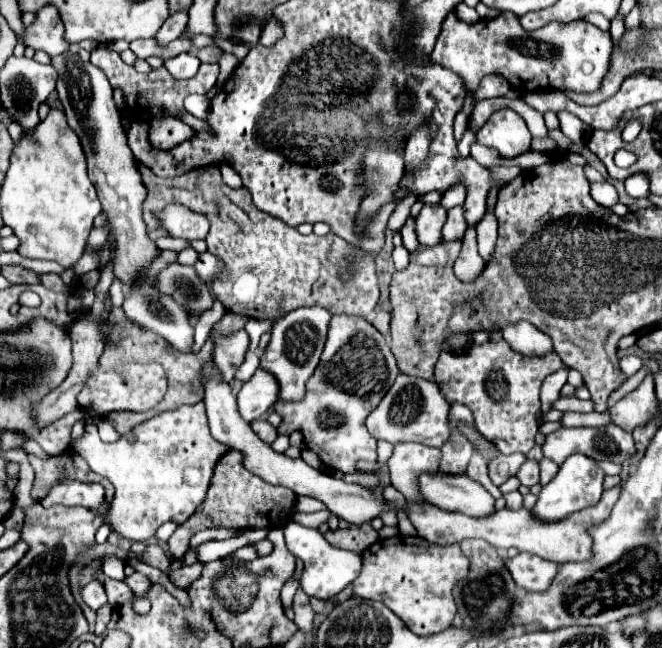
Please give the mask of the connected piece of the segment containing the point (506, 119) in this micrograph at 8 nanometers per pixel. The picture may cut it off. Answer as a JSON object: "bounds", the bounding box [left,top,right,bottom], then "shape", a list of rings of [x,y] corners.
{"bounds":[478,110,530,158],"shape":[[[498,110],[478,130],[478,142],[496,148],[504,158],[516,158],[530,150],[530,130],[514,110]]]}

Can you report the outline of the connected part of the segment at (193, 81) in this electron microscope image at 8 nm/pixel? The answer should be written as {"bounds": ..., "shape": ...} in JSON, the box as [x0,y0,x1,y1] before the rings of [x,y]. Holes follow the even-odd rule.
{"bounds":[90,46,218,118],"shape":[[[96,46],[96,50],[90,56],[90,62],[106,74],[112,88],[124,90],[126,104],[132,110],[132,114],[136,114],[136,118],[152,118],[158,114],[176,116],[176,112],[182,108],[184,98],[188,94],[206,94],[216,84],[216,78],[218,78],[218,64],[200,64],[198,74],[194,78],[188,78],[188,80],[172,78],[164,66],[160,66],[148,74],[140,74],[134,70],[134,66],[124,64],[122,58],[118,56],[118,52],[110,50],[108,46]],[[150,74],[158,74],[158,76],[150,76]],[[152,78],[154,78],[154,82],[152,82]]]}

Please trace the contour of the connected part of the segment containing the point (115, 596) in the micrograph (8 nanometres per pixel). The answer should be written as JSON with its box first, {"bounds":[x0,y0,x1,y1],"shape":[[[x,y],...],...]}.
{"bounds":[94,572,132,606],"shape":[[[96,572],[96,574],[94,574],[94,578],[96,578],[96,580],[100,580],[100,582],[104,584],[106,594],[108,594],[108,602],[110,602],[112,606],[120,606],[120,604],[124,604],[124,602],[132,596],[132,590],[130,590],[124,582],[112,580],[112,578],[104,576],[104,572]]]}

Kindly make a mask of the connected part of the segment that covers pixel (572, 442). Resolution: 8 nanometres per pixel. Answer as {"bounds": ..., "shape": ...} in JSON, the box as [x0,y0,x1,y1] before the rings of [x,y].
{"bounds":[542,424,636,466],"shape":[[[608,424],[608,426],[598,426],[598,428],[558,428],[556,432],[546,436],[542,444],[542,452],[546,458],[556,462],[558,466],[562,466],[562,462],[570,454],[584,454],[592,460],[610,460],[616,464],[624,464],[630,460],[630,456],[634,456],[636,448],[634,448],[634,438],[630,432],[622,430],[616,424]]]}

